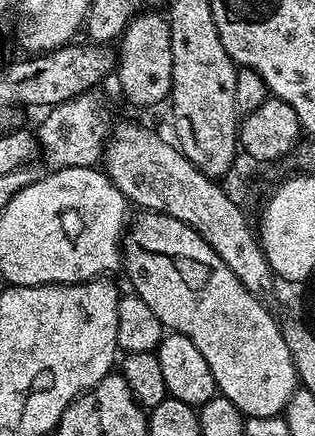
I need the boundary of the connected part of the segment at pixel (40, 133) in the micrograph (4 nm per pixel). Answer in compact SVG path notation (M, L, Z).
M76 95L66 103L58 103L56 107L44 112L45 120L42 121L41 128L36 128L35 134L40 158L45 158L49 171L58 171L64 167L97 167L102 162L111 122L109 123L108 109L94 95Z

